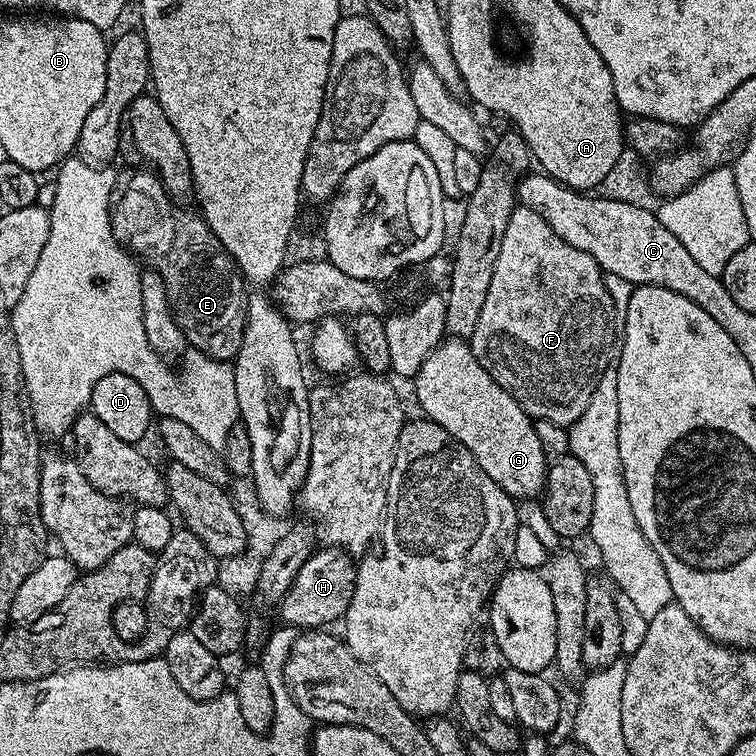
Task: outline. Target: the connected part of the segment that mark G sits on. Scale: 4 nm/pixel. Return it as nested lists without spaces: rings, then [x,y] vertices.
[[[445,338],[439,345],[426,357],[422,362],[421,368],[415,374],[414,383],[416,383],[416,400],[420,403],[420,408],[425,417],[433,420],[438,426],[442,426],[442,430],[446,430],[458,443],[464,444],[466,450],[472,452],[472,456],[478,462],[478,466],[482,466],[482,470],[486,470],[486,474],[490,474],[490,478],[494,478],[494,482],[498,482],[501,490],[508,493],[509,496],[517,501],[523,502],[527,496],[539,497],[546,487],[548,478],[548,466],[550,463],[549,453],[545,452],[542,442],[538,438],[538,430],[536,429],[533,417],[528,415],[528,412],[516,401],[508,391],[494,380],[492,375],[485,370],[482,365],[476,361],[475,355],[472,352],[471,343],[464,338]]]

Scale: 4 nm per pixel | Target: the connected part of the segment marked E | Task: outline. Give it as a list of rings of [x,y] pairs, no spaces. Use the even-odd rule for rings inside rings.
[[[179,203],[175,206],[168,204],[170,220],[172,220],[172,238],[164,252],[160,254],[146,254],[143,252],[139,259],[145,265],[154,262],[154,270],[162,278],[168,295],[168,305],[172,307],[172,314],[176,317],[178,326],[184,331],[184,339],[197,352],[205,352],[213,360],[235,361],[238,350],[242,346],[244,327],[248,321],[248,306],[250,295],[244,287],[246,281],[236,261],[228,255],[222,242],[209,230],[207,222],[199,215],[184,216],[183,207]]]

